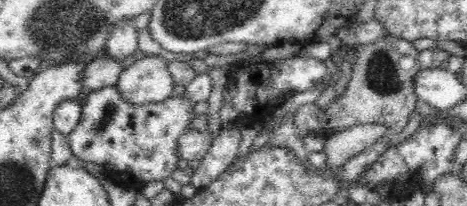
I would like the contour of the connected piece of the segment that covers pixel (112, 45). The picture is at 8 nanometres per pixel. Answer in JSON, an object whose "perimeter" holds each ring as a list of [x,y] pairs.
{"perimeter":[[[135,18],[124,19],[118,21],[110,33],[107,41],[107,57],[116,62],[124,62],[126,59],[133,57],[134,53],[138,50],[138,30],[134,26]]]}

